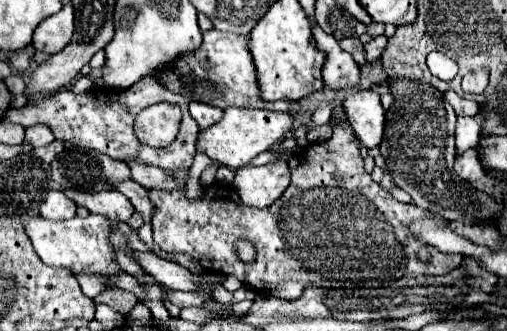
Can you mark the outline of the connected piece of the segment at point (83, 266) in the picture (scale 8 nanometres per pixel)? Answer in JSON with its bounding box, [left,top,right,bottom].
[25,214,121,288]

